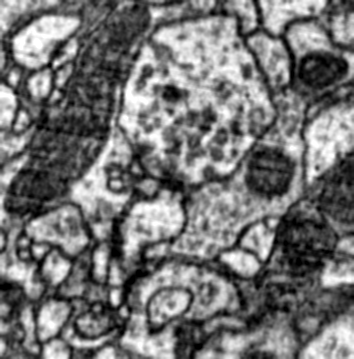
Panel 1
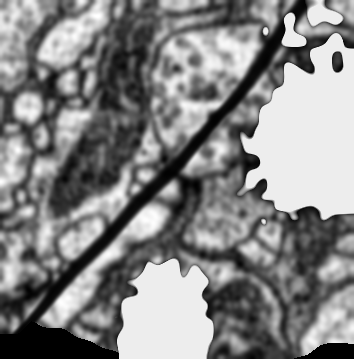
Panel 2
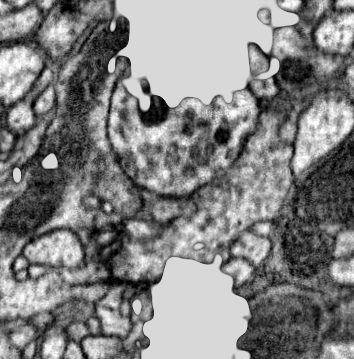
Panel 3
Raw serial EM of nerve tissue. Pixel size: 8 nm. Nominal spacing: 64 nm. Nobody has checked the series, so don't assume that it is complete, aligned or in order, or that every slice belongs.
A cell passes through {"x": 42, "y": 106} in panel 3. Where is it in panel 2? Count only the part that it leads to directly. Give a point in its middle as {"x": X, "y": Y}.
{"x": 92, "y": 79}

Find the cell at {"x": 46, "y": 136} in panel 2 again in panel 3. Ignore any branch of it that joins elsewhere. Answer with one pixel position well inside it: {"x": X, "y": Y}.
{"x": 6, "y": 138}

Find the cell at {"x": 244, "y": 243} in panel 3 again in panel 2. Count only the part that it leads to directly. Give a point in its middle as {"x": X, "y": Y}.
{"x": 271, "y": 232}

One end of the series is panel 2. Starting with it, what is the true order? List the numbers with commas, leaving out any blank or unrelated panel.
2, 1, 3

